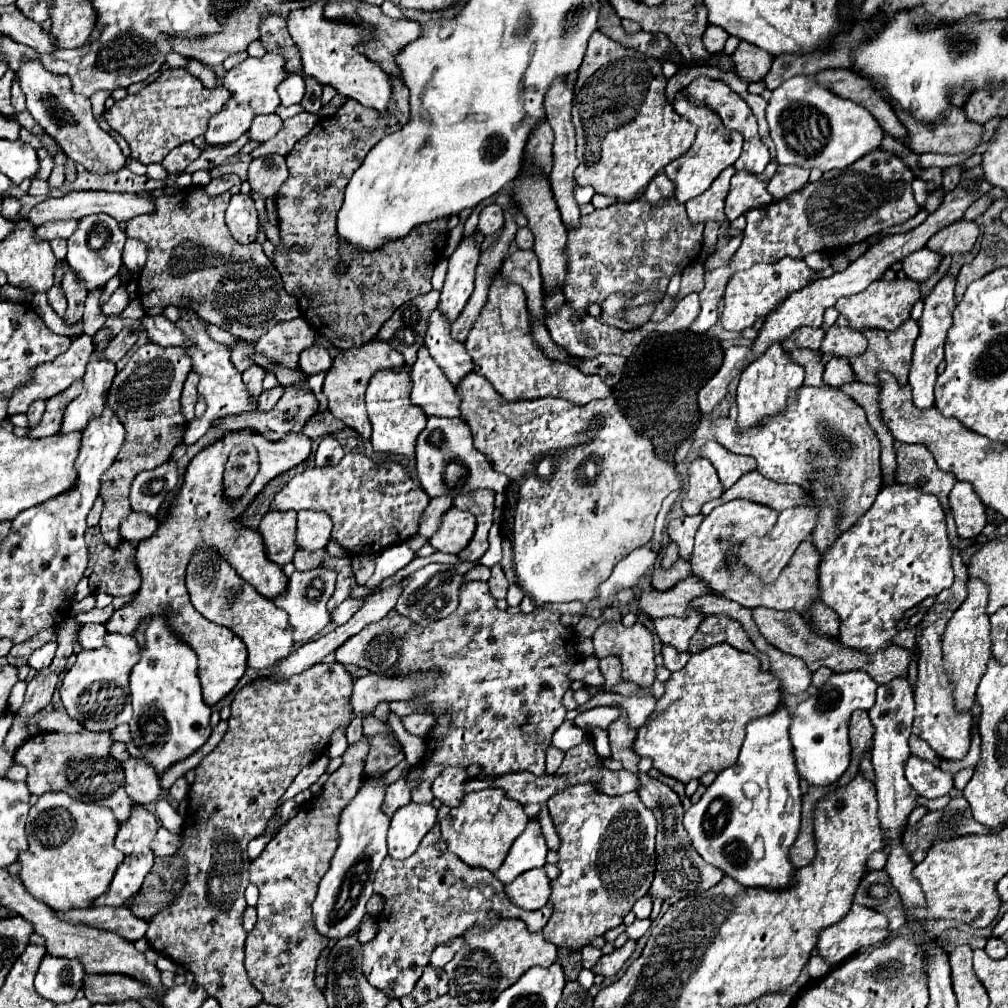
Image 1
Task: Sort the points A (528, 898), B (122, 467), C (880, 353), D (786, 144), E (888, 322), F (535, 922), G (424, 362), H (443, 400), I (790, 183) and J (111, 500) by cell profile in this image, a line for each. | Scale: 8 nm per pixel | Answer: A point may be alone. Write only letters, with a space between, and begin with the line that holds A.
A
B J
C
D
E
F
G H
I

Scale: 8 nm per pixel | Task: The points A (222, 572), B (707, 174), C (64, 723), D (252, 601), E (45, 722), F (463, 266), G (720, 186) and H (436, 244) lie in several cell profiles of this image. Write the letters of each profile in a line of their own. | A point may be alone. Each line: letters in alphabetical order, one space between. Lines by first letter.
A D
B
C E
F
G
H

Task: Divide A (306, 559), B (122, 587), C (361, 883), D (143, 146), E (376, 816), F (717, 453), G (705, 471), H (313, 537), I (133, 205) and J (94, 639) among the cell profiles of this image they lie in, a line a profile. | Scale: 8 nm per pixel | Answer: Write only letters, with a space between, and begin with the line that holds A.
A
B
C E
D
F
G
H
I
J

